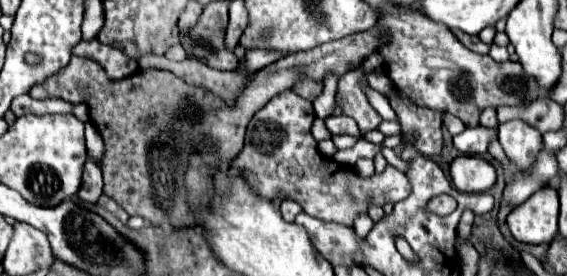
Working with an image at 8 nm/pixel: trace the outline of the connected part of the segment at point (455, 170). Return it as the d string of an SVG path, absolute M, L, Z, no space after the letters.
M460 155L450 163L450 177L458 191L482 193L496 183L496 169L482 157Z

